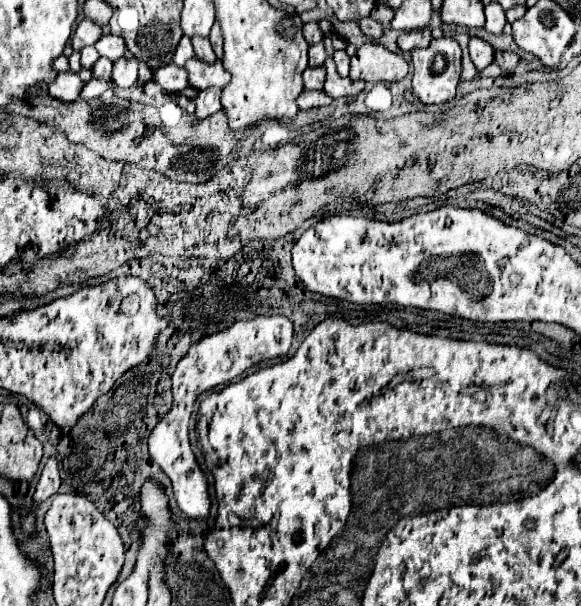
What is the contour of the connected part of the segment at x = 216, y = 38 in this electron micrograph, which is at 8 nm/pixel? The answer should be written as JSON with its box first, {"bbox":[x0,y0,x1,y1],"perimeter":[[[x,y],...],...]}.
{"bbox":[210,22,222,58],"perimeter":[[[218,22],[212,26],[210,42],[212,42],[212,48],[214,48],[216,56],[218,56],[218,58],[222,58],[222,34],[220,34],[220,26],[218,26]]]}

